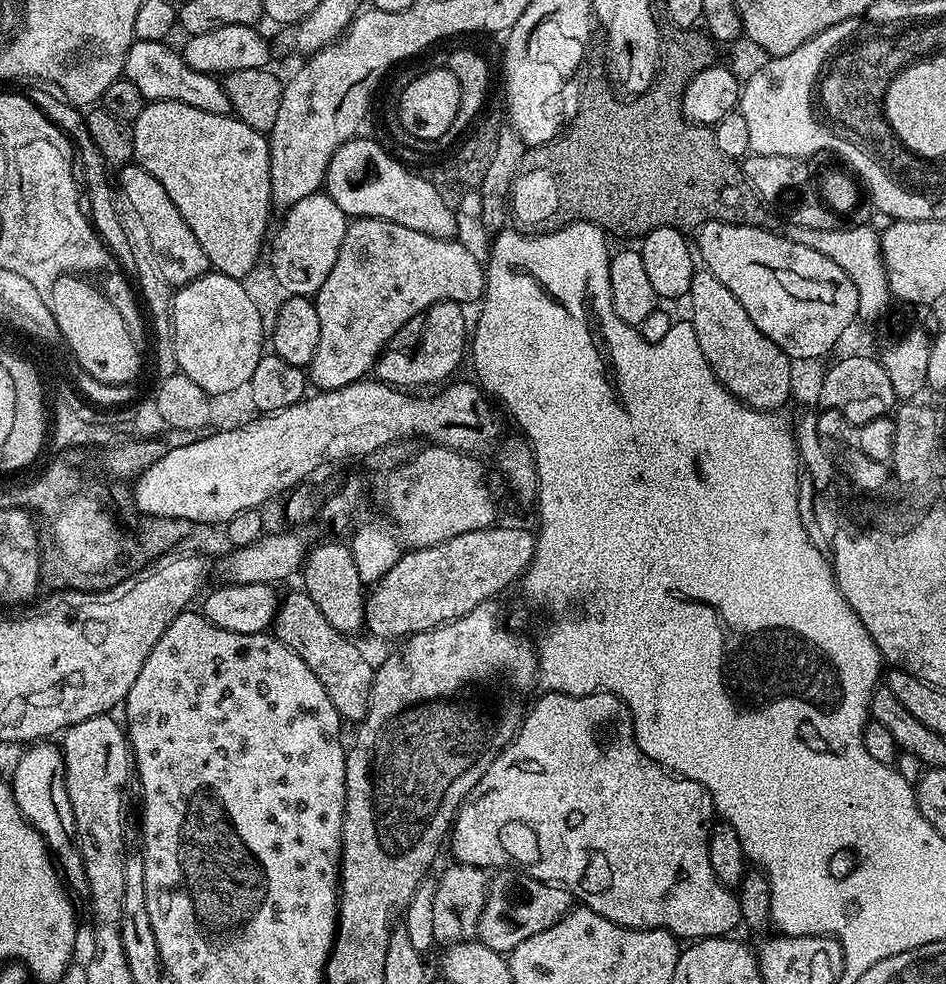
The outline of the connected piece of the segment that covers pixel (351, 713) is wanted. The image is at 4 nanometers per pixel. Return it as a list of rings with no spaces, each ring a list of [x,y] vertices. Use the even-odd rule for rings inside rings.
[[[303,590],[292,592],[281,599],[276,610],[276,619],[272,621],[271,631],[314,673],[314,678],[322,682],[330,702],[338,710],[341,721],[359,722],[368,716],[368,707],[372,701],[372,677],[374,664],[364,657],[364,652],[355,644],[355,639],[339,633],[326,622],[325,615],[318,610],[312,598]]]

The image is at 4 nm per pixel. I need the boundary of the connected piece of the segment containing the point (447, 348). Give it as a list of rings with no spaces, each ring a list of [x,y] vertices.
[[[443,300],[429,308],[423,317],[424,337],[420,345],[409,356],[404,352],[385,351],[378,361],[379,379],[401,390],[416,390],[419,384],[440,386],[452,378],[447,376],[454,375],[463,360],[465,363],[470,348],[470,320],[464,317],[464,312],[465,309],[452,300]]]

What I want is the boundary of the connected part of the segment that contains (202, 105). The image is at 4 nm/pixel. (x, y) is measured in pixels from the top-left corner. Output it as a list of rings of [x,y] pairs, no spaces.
[[[162,40],[133,42],[126,54],[123,79],[134,82],[134,86],[142,90],[145,101],[186,102],[186,106],[194,106],[197,110],[206,110],[210,114],[229,115],[232,112],[232,103],[230,98],[226,98],[223,83],[216,76],[194,70],[177,49],[175,52],[174,49],[167,48],[168,46]]]

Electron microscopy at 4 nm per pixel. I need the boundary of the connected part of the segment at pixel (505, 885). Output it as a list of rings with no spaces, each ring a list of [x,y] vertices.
[[[500,870],[491,877],[488,897],[480,915],[478,939],[495,952],[510,953],[518,942],[542,934],[554,926],[573,907],[574,897],[566,888],[558,884],[548,884],[544,880],[534,880],[520,870]]]

